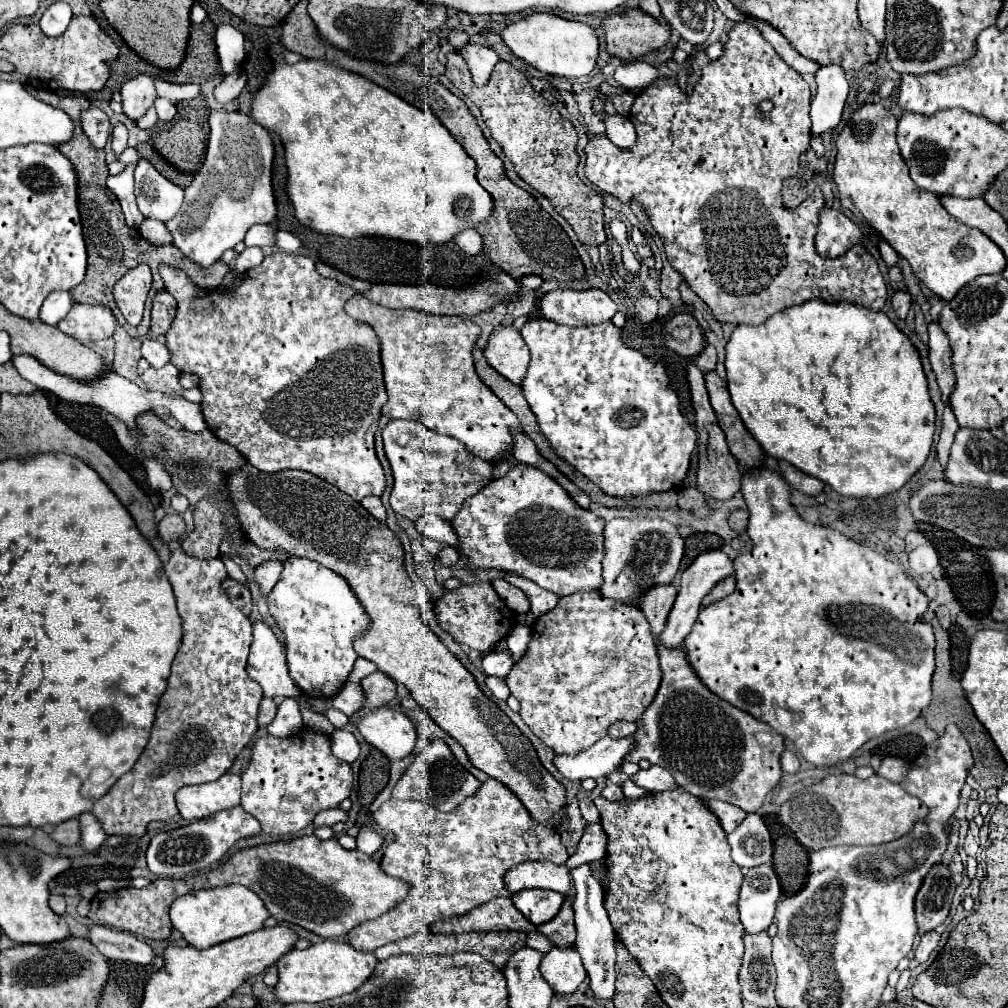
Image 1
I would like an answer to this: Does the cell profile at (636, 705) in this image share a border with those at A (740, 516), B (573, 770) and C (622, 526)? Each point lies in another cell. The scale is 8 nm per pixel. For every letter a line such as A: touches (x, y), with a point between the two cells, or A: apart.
A: apart
B: touches (580, 750)
C: touches (616, 600)

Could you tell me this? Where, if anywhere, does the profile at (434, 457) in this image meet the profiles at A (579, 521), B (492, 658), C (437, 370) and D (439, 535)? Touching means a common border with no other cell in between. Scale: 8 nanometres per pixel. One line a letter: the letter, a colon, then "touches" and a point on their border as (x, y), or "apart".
A: touches (470, 497)
B: apart
C: touches (448, 435)
D: touches (433, 514)

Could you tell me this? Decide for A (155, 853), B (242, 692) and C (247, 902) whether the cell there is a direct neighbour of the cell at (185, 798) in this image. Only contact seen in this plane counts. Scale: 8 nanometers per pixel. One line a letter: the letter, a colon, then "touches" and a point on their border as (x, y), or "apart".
A: touches (215, 813)
B: touches (195, 784)
C: apart

